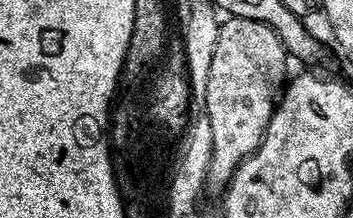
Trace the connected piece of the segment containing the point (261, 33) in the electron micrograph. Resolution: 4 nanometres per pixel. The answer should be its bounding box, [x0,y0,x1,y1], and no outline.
[206,17,290,188]

